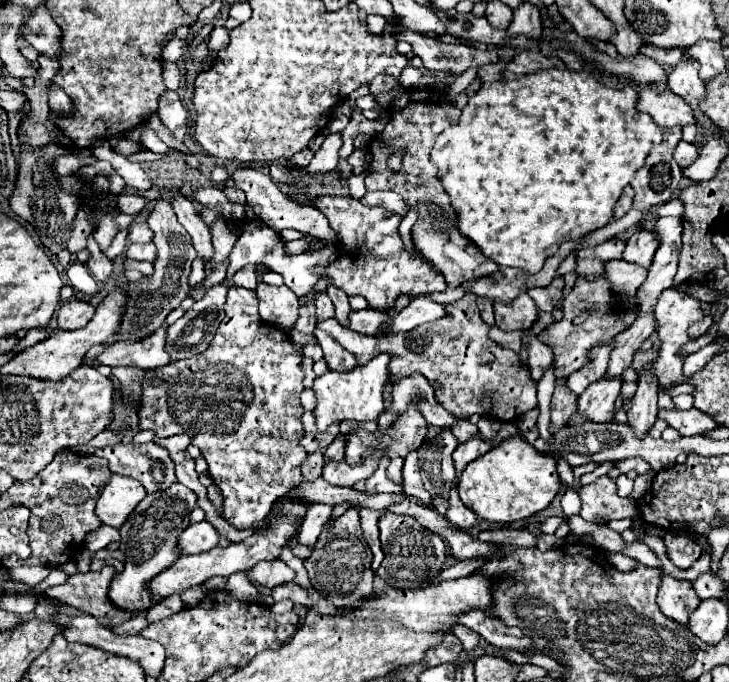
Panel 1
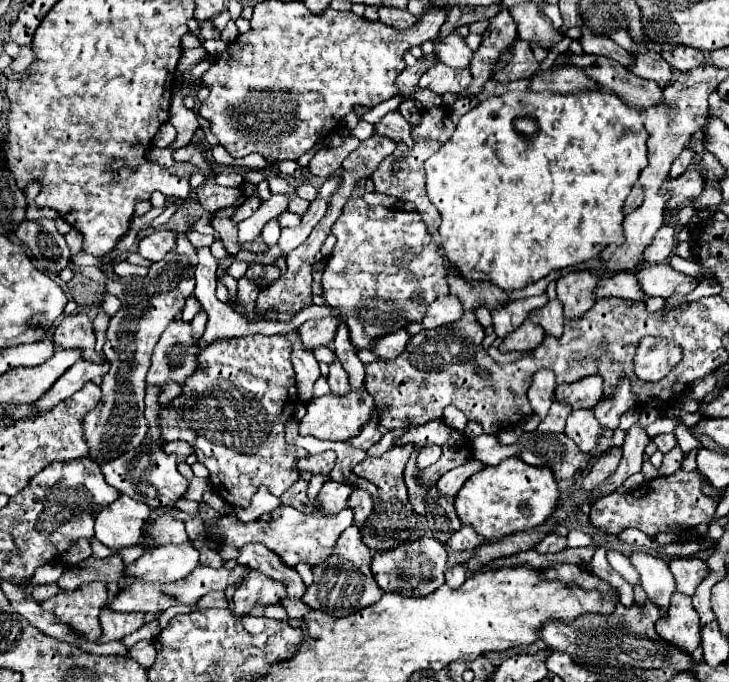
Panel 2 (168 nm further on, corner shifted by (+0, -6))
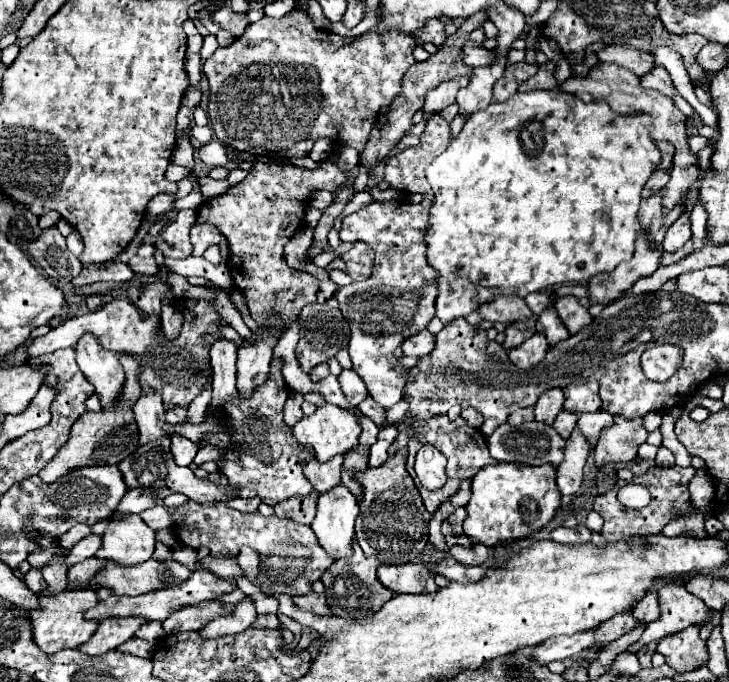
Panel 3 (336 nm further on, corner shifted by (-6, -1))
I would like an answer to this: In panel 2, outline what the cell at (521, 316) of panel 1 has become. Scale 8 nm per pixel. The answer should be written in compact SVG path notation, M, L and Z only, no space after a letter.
M526 320L518 330L514 330L510 336L506 336L502 340L500 352L508 354L508 352L532 352L536 346L540 346L540 342L544 340L544 330Z

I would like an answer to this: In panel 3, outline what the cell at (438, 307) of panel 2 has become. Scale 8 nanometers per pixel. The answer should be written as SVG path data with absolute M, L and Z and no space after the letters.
M516 91L508 101L490 103L484 111L476 111L468 117L458 137L452 139L448 149L438 155L426 169L426 179L434 191L434 205L430 211L430 229L426 233L428 263L438 271L438 299L436 317L442 323L466 317L486 303L492 295L518 295L526 297L532 291L544 291L556 283L588 283L588 279L602 271L612 271L618 263L628 261L634 253L634 241L638 233L638 205L640 191L648 177L660 163L660 151L650 137L650 117L644 113L618 115L610 109L606 99L584 103L578 97L564 91Z

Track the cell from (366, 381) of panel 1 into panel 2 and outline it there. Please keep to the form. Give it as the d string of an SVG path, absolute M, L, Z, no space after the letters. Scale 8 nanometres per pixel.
M350 392L346 398L338 398L334 394L314 398L306 406L306 416L300 420L300 436L316 436L320 440L334 440L334 442L346 442L354 436L358 436L360 428L370 420L370 414L374 410L374 398L372 394L364 392Z

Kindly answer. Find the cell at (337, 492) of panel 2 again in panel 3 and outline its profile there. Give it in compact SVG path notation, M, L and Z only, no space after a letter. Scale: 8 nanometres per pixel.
M336 485L318 497L318 511L312 521L312 531L332 559L352 555L356 517L358 501L344 485Z

